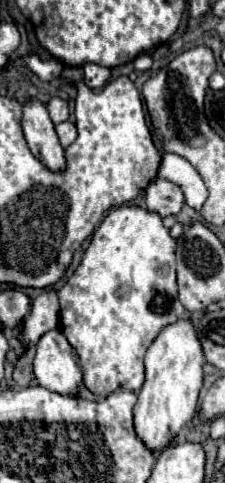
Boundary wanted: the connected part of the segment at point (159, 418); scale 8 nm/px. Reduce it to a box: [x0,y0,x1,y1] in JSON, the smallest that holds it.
[133,319,203,457]

